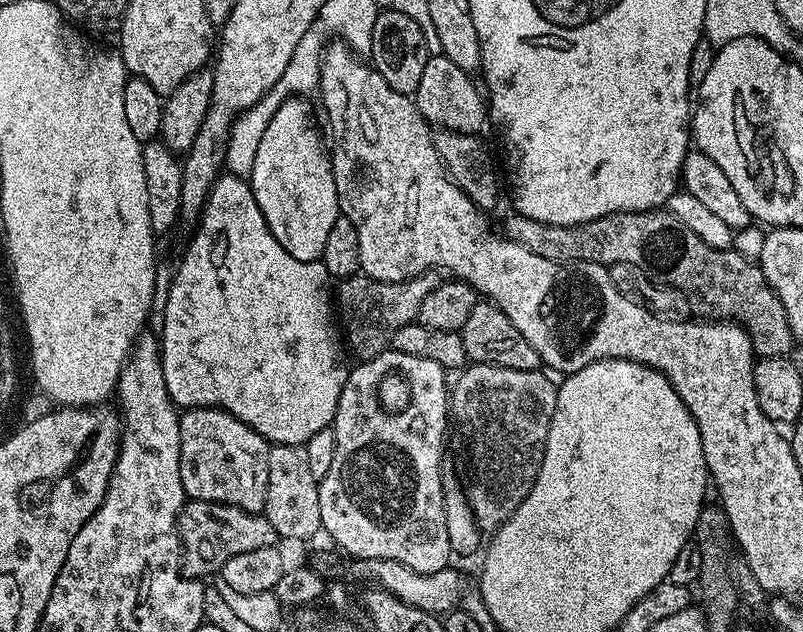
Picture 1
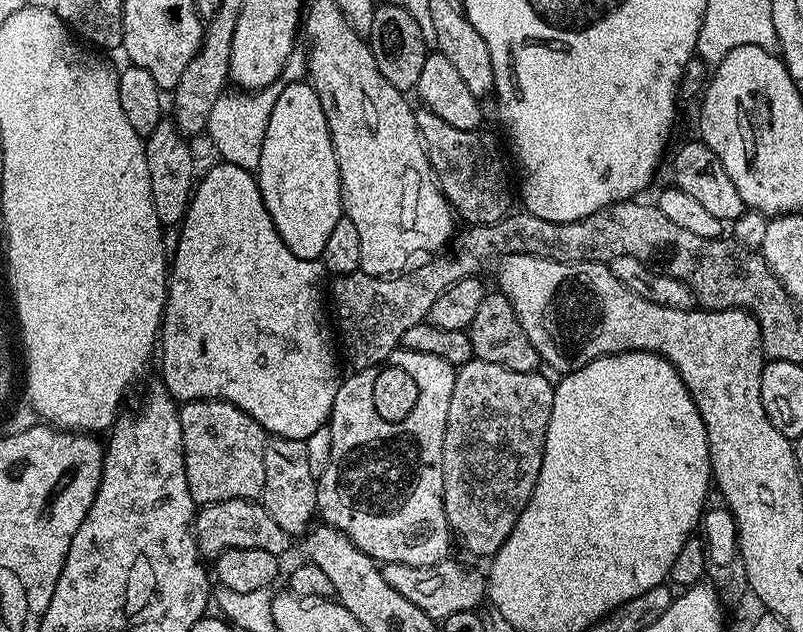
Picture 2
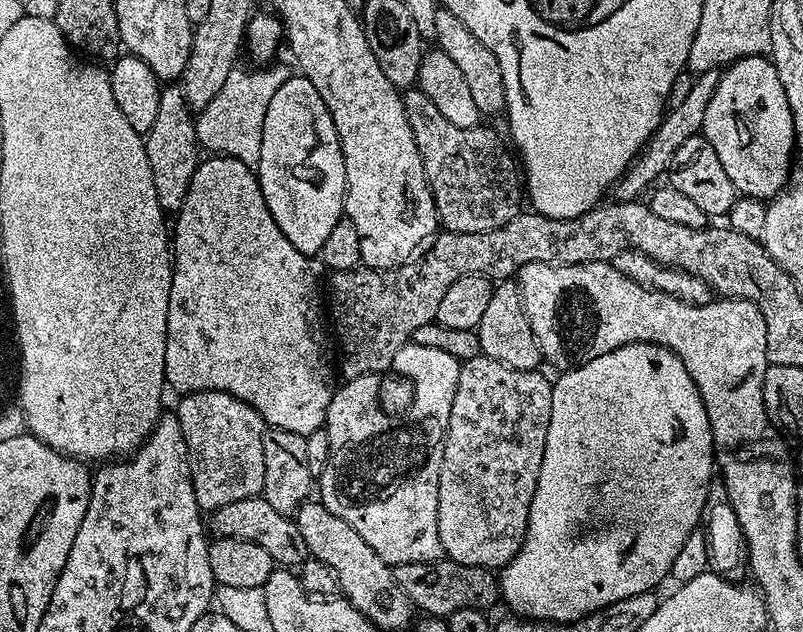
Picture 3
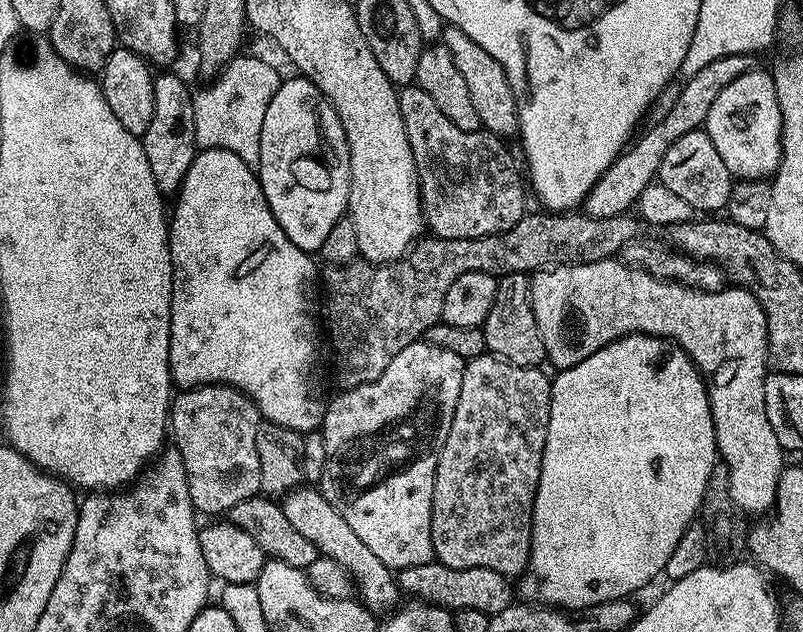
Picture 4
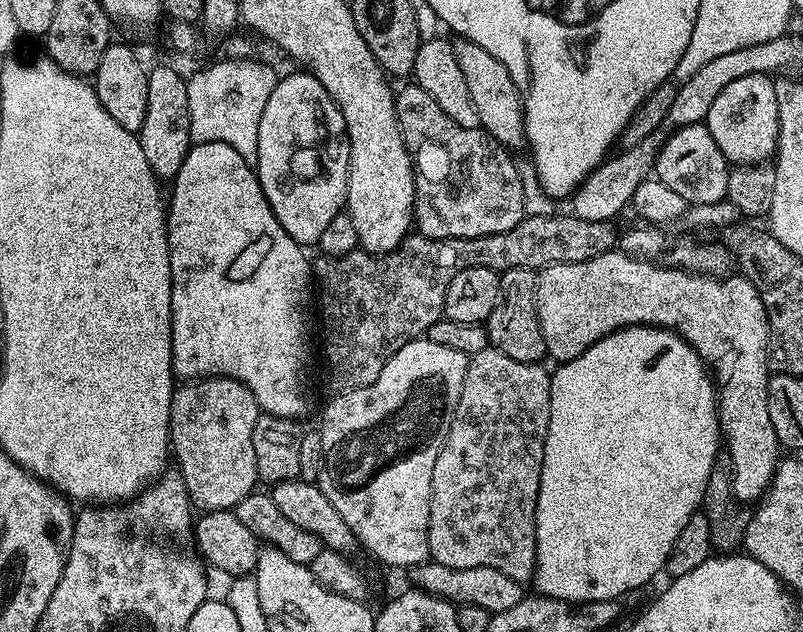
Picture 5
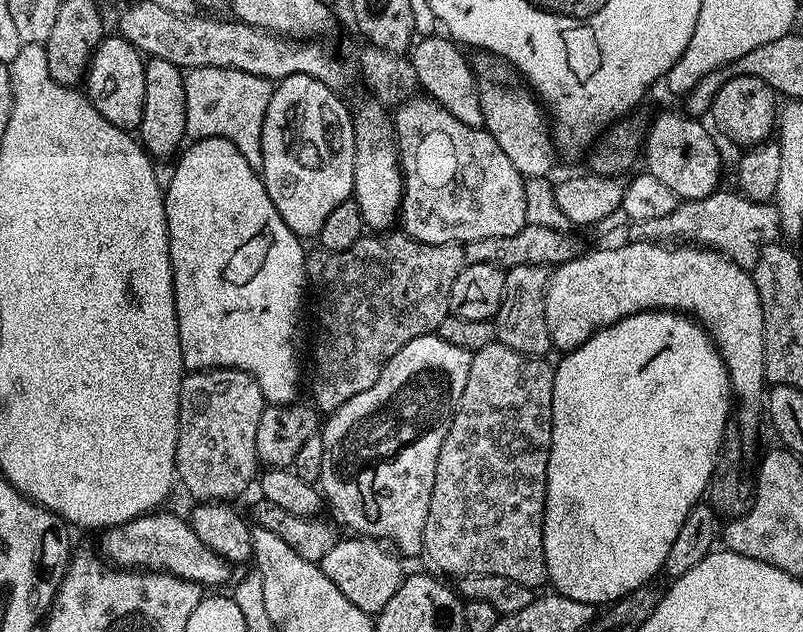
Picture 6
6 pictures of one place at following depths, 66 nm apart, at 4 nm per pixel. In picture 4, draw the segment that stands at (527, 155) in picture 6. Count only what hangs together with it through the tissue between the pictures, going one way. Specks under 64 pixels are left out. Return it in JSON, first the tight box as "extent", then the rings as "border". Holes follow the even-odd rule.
{"extent":[442,26,518,138],"border":[[[451,26],[445,27],[442,33],[442,42],[446,50],[450,50],[450,55],[454,58],[462,79],[466,81],[466,86],[470,89],[470,98],[474,101],[474,110],[478,110],[478,118],[481,125],[493,136],[501,138],[515,137],[518,132],[518,121],[516,118],[516,99],[510,90],[510,82],[506,78],[506,70],[474,38],[466,38],[462,30]]]}

